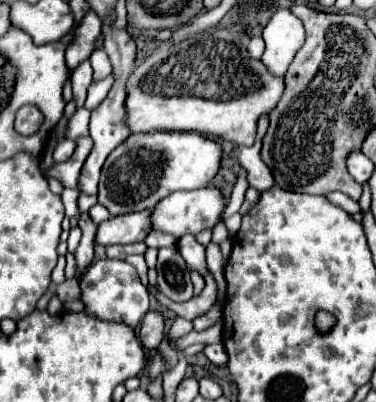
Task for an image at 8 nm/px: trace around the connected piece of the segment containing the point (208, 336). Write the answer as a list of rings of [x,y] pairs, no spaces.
[[[215,323],[213,327],[209,327],[209,329],[201,331],[201,333],[189,333],[185,337],[177,340],[168,339],[168,341],[174,342],[181,349],[185,349],[185,347],[189,347],[193,343],[221,343],[221,329],[223,329],[223,325],[221,323]]]

